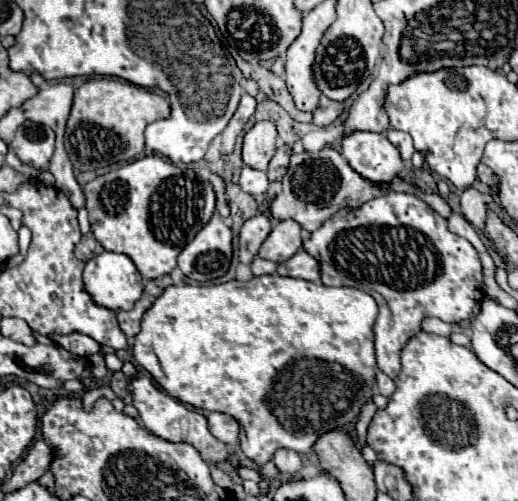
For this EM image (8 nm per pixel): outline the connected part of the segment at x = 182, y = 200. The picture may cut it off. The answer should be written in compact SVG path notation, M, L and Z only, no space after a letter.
M145 155L125 167L95 177L83 185L83 195L95 239L105 251L127 255L143 279L157 279L165 273L171 273L177 267L177 255L181 253L181 247L185 247L185 243L189 243L215 213L215 193L211 183L199 179L191 167L173 165L159 155Z

